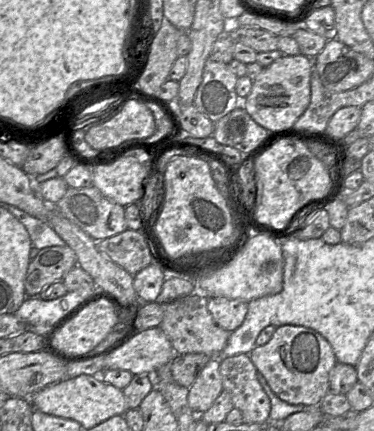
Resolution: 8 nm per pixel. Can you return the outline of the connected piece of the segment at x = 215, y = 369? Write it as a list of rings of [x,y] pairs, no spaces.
[[[212,357],[189,387],[188,405],[196,415],[207,411],[223,391],[220,360]]]

